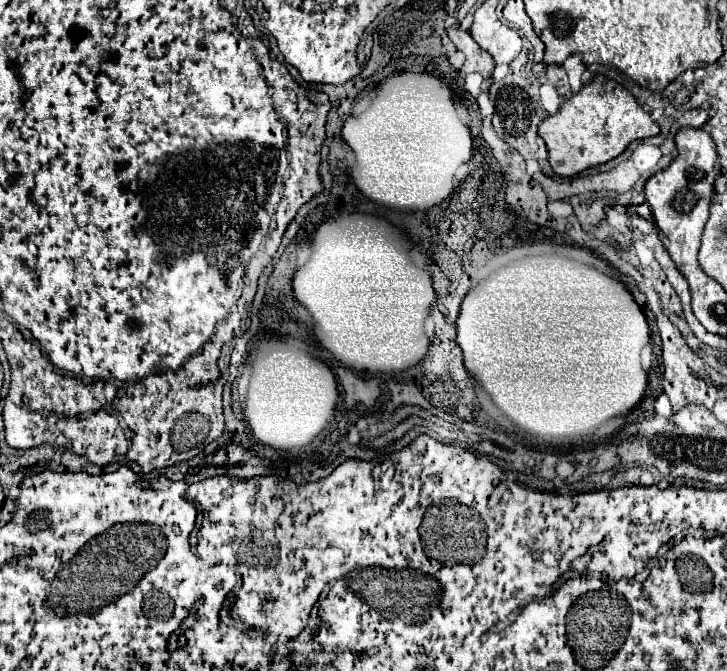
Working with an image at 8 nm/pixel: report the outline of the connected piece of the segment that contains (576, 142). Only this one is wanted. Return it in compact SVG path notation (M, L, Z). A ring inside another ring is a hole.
M595 75L593 81L583 85L579 93L573 93L559 107L559 111L555 115L549 115L547 119L541 121L539 135L543 137L543 141L549 149L549 163L553 167L553 171L563 177L573 177L593 165L599 165L599 163L603 165L603 163L611 161L613 157L621 155L633 141L659 135L659 125L649 117L647 111L641 109L641 105L635 101L635 97L625 87L621 87L617 81L613 81L605 75Z

